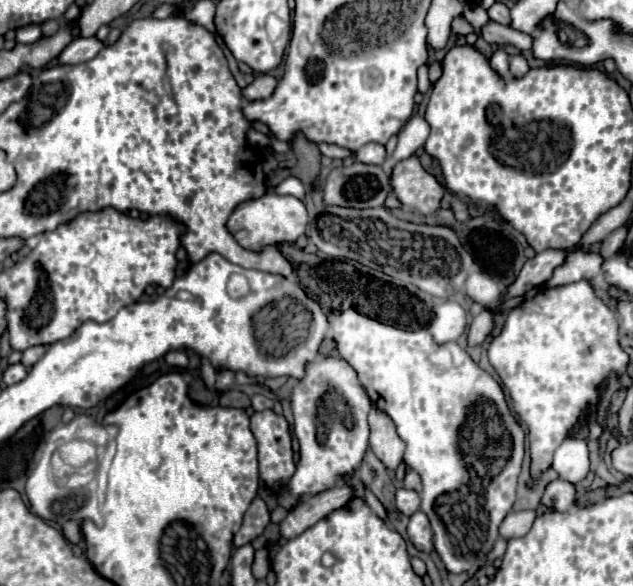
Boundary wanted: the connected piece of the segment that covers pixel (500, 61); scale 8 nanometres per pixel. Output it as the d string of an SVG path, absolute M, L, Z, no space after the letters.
M496 50L494 56L490 58L490 64L498 74L502 74L502 76L508 74L508 54L504 50Z

